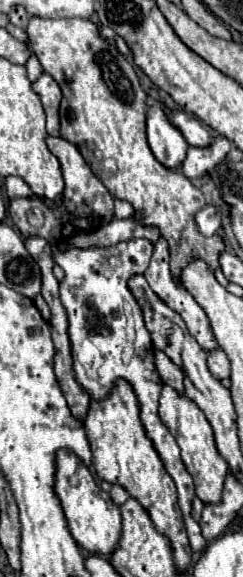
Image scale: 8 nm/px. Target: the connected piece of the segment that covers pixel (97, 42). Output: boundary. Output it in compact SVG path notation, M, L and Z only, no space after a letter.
M32 17L28 23L28 39L32 43L32 51L38 57L40 65L62 89L60 101L60 137L76 145L94 171L94 175L106 185L106 189L116 197L128 201L136 215L134 221L144 227L156 227L160 237L168 241L170 251L170 273L176 281L180 281L180 273L186 265L196 259L208 263L210 269L218 267L218 253L224 251L224 243L218 235L202 237L194 225L194 213L206 205L204 195L196 189L180 171L170 171L162 167L148 143L146 143L146 93L138 83L138 75L132 65L118 53L114 43L108 43L100 37L100 31L88 19L42 19Z

